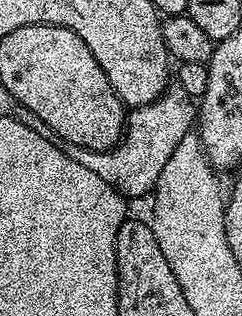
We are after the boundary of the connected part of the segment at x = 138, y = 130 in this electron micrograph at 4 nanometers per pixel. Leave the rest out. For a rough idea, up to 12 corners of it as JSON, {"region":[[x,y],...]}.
{"region":[[168,86],[126,113],[111,185],[124,198],[154,189],[197,104]]}

